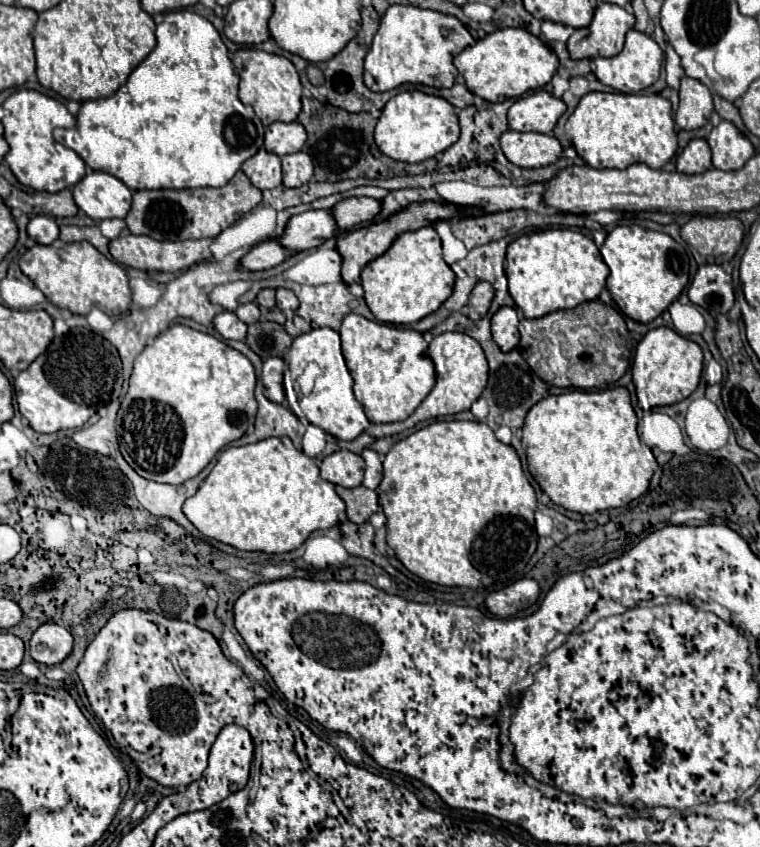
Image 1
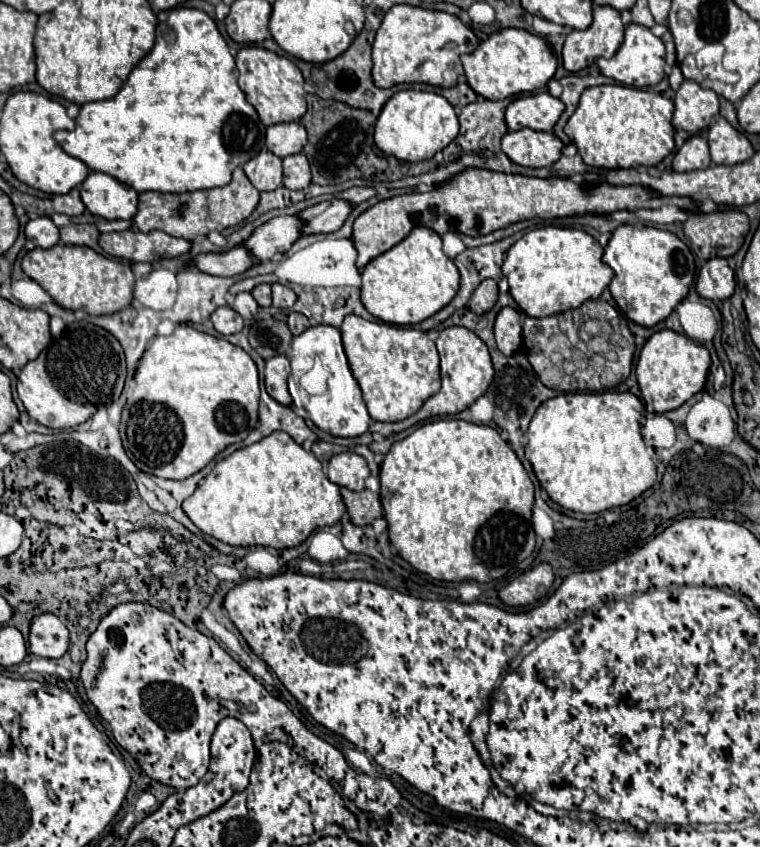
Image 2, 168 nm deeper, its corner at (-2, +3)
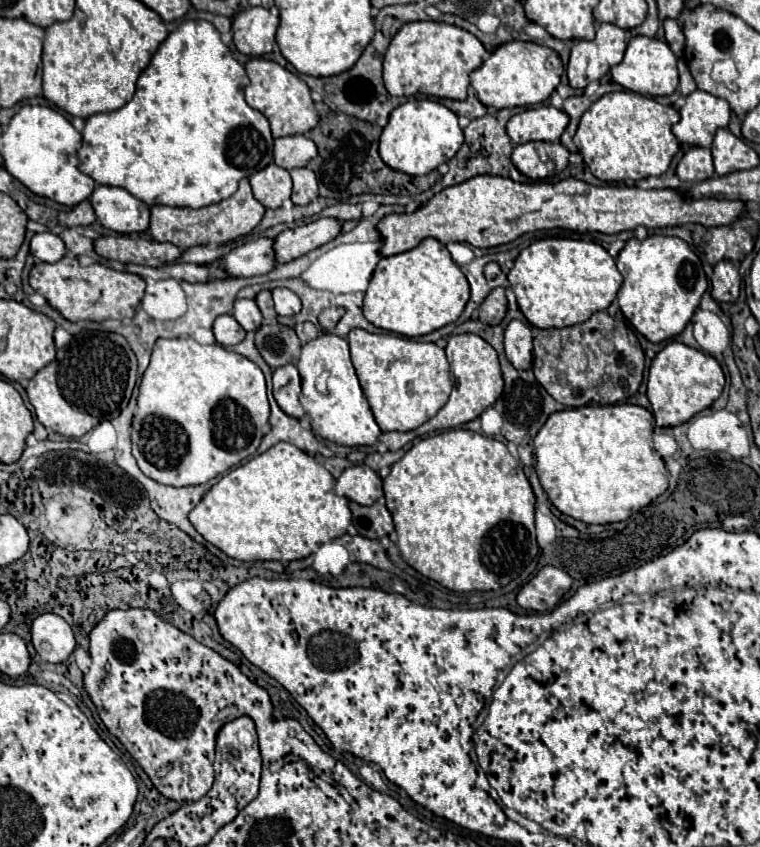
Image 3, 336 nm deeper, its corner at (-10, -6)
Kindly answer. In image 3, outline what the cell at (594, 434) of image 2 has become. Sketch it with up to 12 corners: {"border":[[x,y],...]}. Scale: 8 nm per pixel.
{"border":[[554,412],[534,438],[550,502],[612,524],[668,488],[654,416]]}

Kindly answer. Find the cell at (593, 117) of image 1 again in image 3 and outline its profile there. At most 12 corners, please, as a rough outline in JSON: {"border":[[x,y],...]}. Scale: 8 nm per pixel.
{"border":[[610,92],[574,144],[598,180],[662,176],[680,148],[672,106]]}

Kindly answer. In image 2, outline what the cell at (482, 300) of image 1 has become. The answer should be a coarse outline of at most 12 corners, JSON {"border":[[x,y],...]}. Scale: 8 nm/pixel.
{"border":[[484,279],[470,297],[470,307],[476,305],[486,313],[498,299],[494,279]]}

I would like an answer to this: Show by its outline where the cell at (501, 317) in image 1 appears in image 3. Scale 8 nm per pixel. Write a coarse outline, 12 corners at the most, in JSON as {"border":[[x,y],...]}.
{"border":[[512,320],[504,334],[516,370],[532,368],[532,328]]}

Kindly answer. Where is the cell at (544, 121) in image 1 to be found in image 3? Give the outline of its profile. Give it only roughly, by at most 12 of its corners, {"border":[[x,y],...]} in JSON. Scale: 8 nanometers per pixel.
{"border":[[554,106],[528,108],[508,122],[514,144],[558,142],[568,116]]}

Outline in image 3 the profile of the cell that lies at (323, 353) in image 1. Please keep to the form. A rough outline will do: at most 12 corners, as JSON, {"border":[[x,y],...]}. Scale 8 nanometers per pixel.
{"border":[[346,338],[302,346],[299,399],[316,436],[376,444]]}

